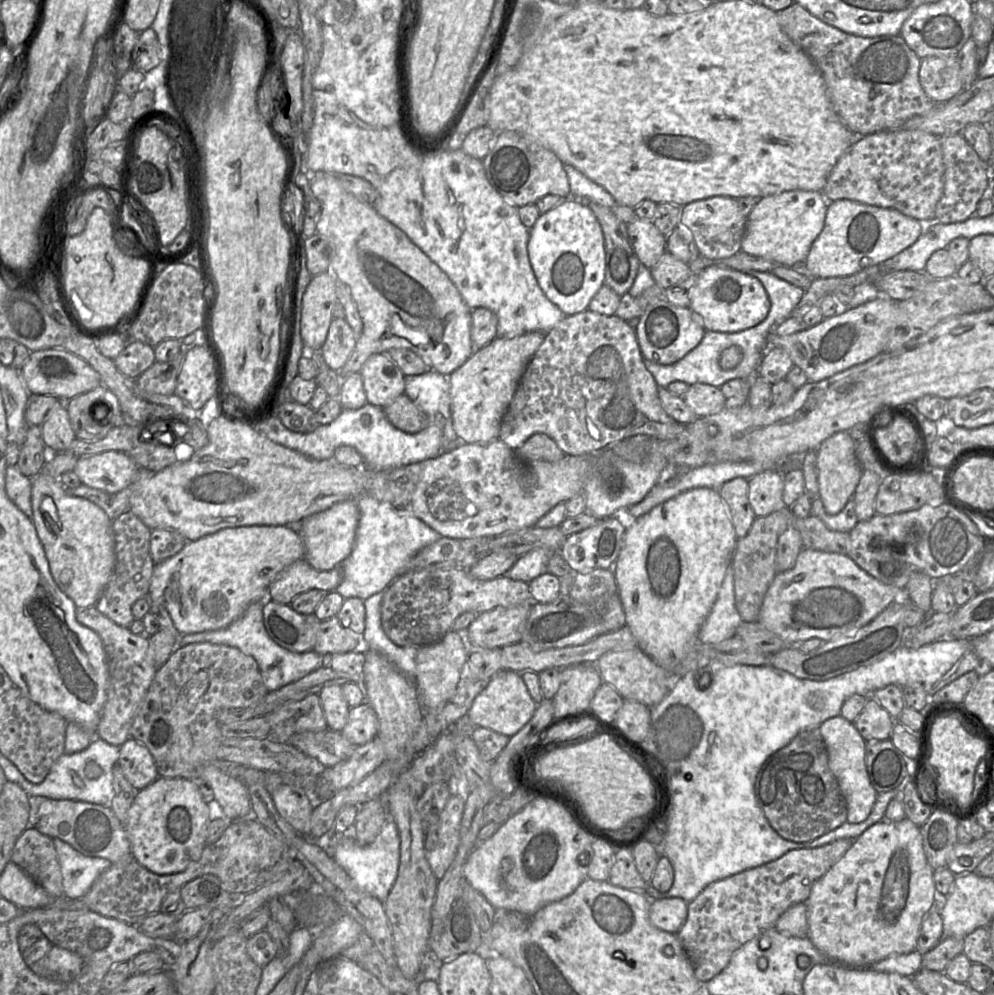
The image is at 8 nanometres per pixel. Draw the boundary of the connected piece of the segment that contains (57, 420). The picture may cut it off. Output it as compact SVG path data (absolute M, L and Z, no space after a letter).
M58 400L40 426L42 440L51 452L66 451L76 439L66 403Z

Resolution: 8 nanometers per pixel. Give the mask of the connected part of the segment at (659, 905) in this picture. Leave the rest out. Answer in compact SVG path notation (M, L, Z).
M678 897L651 900L649 906L650 923L672 934L678 933L686 921L687 914L688 903Z

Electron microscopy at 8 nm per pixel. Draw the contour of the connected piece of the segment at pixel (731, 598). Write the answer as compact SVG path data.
M730 567L725 575L715 603L700 628L698 633L699 643L703 645L713 645L730 639L735 636L737 628L743 622L735 605L734 573Z

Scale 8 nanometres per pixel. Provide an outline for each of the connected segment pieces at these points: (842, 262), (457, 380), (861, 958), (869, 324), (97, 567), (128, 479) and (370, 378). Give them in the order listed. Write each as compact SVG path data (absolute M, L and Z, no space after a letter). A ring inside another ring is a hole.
M849 199L828 202L824 227L811 245L803 269L812 278L846 277L878 265L915 243L926 227L896 209Z
M532 331L515 336L496 337L482 348L475 349L469 359L448 376L453 428L460 441L474 444L488 443L498 439L503 417L518 388L526 366L544 341L546 333Z
M908 818L898 822L883 819L856 838L844 855L813 884L804 902L807 937L826 957L850 967L867 967L891 955L916 950L922 921L939 898L933 872L924 853L920 827Z
M881 296L840 314L825 318L816 326L787 336L780 337L774 334L773 327L768 336L769 348L777 346L785 349L793 364L804 371L809 382L822 381L852 366L862 364L883 352L884 345L887 342L888 332L893 327L893 322L895 321L896 302L895 300Z
M40 471L31 477L31 482L32 521L55 583L74 602L76 608L94 606L106 587L115 566L112 520L99 506L91 501L69 495L59 479Z
M111 450L80 457L73 471L82 484L116 493L132 484L137 469L137 465L128 454Z
M387 353L370 356L359 373L372 405L384 408L405 392L406 376Z

